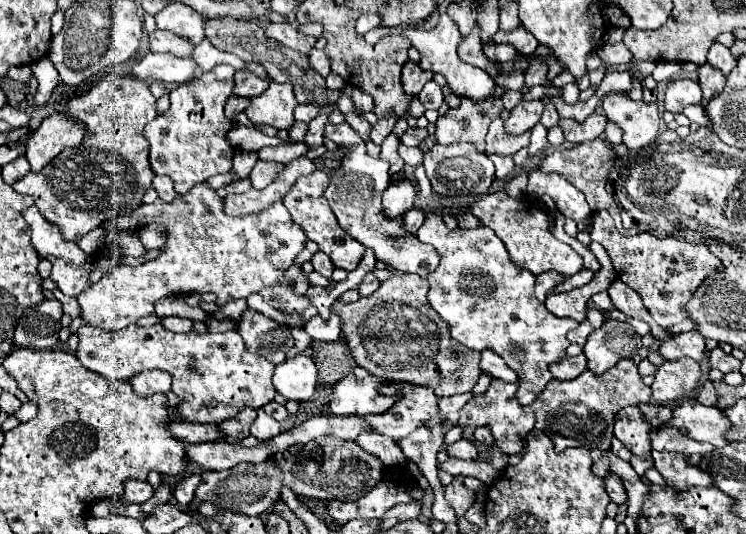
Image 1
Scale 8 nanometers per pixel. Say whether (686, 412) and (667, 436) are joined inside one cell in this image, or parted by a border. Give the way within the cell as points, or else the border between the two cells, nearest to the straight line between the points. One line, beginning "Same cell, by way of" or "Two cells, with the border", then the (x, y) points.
Two cells, with the border (668, 424), (685, 432), (692, 440), (708, 443), (713, 449)

